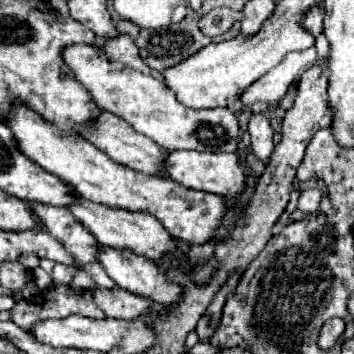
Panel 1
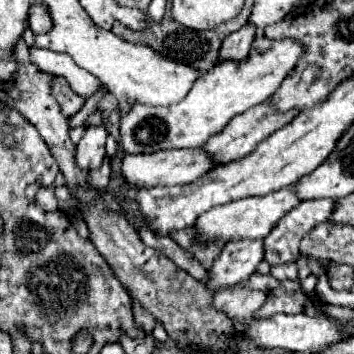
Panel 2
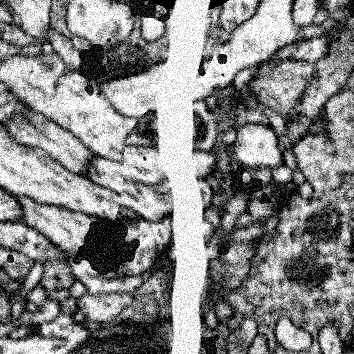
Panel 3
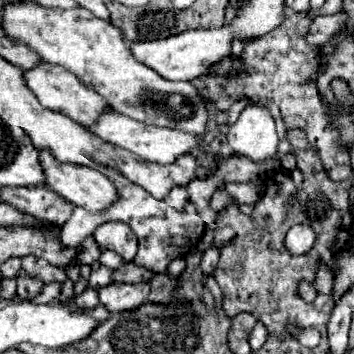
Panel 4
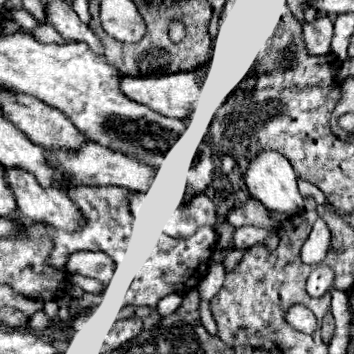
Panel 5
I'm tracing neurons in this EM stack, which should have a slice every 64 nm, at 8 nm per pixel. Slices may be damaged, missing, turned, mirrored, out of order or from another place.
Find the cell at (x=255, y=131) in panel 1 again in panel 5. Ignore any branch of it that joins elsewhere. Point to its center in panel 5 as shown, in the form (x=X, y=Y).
(x=273, y=180)

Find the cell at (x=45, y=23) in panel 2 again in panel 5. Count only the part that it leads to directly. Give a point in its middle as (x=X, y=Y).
(x=318, y=34)

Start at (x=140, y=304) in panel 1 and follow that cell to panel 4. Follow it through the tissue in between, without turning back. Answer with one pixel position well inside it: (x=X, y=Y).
(x=117, y=298)

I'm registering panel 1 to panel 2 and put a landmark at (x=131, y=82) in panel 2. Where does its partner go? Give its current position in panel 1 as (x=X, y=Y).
(x=222, y=82)

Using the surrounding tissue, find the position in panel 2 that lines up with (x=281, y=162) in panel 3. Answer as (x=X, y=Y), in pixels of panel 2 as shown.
(x=71, y=171)

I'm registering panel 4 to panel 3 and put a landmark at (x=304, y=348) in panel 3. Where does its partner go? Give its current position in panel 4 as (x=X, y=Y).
(x=311, y=344)

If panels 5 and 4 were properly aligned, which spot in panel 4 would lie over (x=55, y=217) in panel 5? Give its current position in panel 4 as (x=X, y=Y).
(x=75, y=187)

